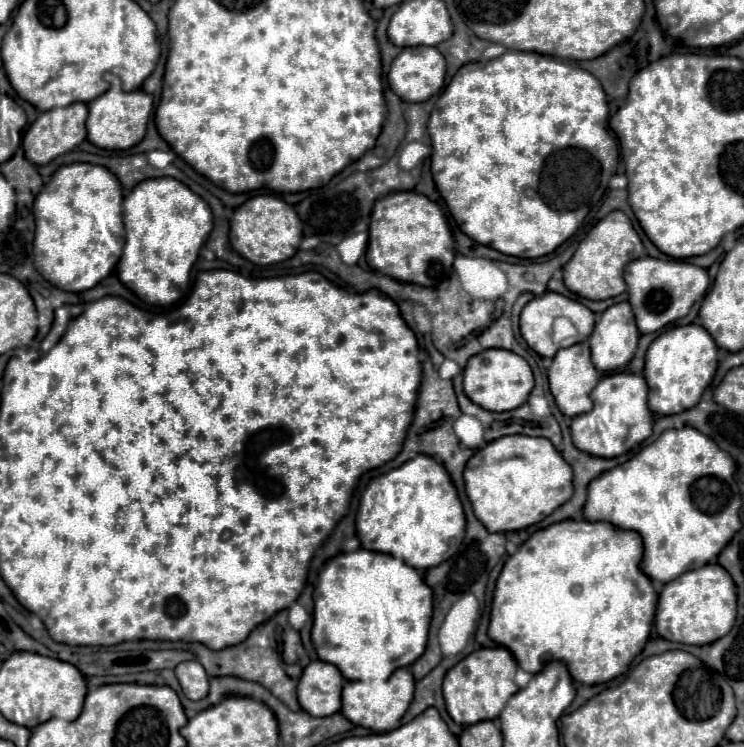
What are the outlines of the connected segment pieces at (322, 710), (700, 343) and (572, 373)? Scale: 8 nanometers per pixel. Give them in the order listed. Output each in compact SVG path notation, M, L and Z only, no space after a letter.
M311 661L299 679L297 699L303 711L313 717L327 717L341 709L343 675L333 663Z
M699 325L673 327L661 333L645 355L645 381L649 385L649 409L661 415L675 415L699 403L703 391L711 383L717 369L717 345L713 337Z
M577 343L577 345L571 345L567 349L559 349L557 355L553 357L553 365L547 371L547 377L549 377L549 387L551 387L551 393L555 397L555 403L557 403L559 411L563 415L577 417L577 415L589 413L593 409L591 391L597 385L601 375L591 363L591 355L589 355L589 345L587 343Z

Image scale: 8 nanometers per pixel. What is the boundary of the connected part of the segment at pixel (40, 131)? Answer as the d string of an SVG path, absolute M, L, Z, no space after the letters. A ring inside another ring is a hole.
M73 103L69 107L55 107L51 111L41 113L23 137L25 157L33 165L47 165L55 157L75 149L85 139L85 119L87 119L87 105L85 103Z

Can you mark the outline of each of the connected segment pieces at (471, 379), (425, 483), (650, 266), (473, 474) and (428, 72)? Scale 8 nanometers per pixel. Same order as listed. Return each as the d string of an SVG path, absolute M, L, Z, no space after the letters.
M501 349L483 351L481 355L469 359L463 371L463 389L473 403L477 403L487 411L497 411L497 413L513 411L527 401L533 389L533 373L529 363L511 351L501 351Z
M417 455L401 467L375 477L361 497L355 525L363 549L393 555L417 571L447 561L465 537L465 515L457 491L445 467L429 455Z
M641 257L625 267L625 283L629 303L633 307L637 327L645 333L655 333L661 327L685 317L695 301L701 301L709 289L709 275L705 269L685 261L661 261L653 257Z
M507 435L487 443L465 465L465 491L489 533L519 531L543 521L573 495L573 469L543 437Z
M407 47L393 59L387 81L403 101L427 101L443 89L445 59L437 47Z

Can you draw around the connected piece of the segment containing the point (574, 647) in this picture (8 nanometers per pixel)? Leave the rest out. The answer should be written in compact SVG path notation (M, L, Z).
M567 519L567 521L549 525L547 529L541 529L537 533L533 533L519 547L519 551L505 561L503 571L501 571L501 575L497 579L495 595L493 595L493 605L491 605L489 637L497 645L507 647L513 653L517 665L523 671L527 671L527 673L539 673L545 667L545 663L549 663L549 661L561 661L561 663L565 663L569 667L569 675L573 675L573 679L579 681L579 683L597 685L597 683L609 683L609 681L613 681L615 677L623 675L629 669L631 661L643 651L643 647L645 647L645 643L649 639L649 633L651 633L651 625L653 625L653 615L655 615L655 605L657 605L657 593L655 593L649 577L639 569L641 557L643 557L643 543L641 543L641 537L635 531L615 529L611 523L603 523L603 521L589 523L589 521Z

